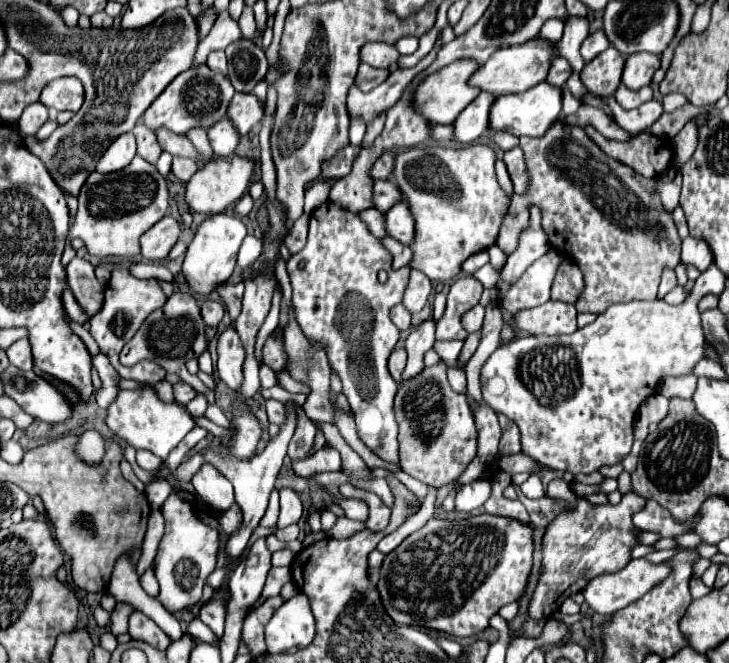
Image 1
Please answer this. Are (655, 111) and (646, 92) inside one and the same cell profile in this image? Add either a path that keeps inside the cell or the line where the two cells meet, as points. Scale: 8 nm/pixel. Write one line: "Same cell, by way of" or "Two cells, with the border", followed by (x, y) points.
Two cells, with the border (614, 96), (615, 100), (624, 109), (627, 110), (638, 108), (639, 106), (641, 106), (641, 104), (654, 100), (656, 97)

